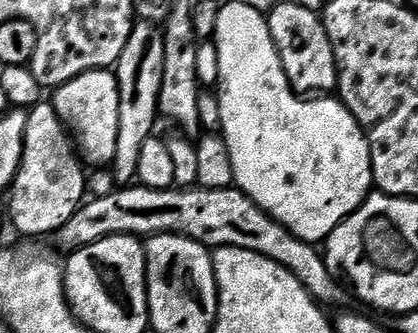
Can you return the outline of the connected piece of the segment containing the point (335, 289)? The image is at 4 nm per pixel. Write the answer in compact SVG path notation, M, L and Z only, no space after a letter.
M128 185L114 190L100 199L88 198L83 206L77 209L77 213L73 213L73 217L69 217L69 221L65 221L65 225L61 225L61 229L55 232L53 242L63 253L77 251L85 245L93 245L93 241L101 241L114 235L184 235L186 239L202 243L208 249L249 249L253 253L269 257L269 261L277 261L277 265L295 274L297 281L305 285L305 289L320 305L347 309L350 308L347 306L353 303L352 292L340 280L332 277L326 258L316 244L307 243L289 229L285 229L285 225L262 211L244 191L234 185L225 189L199 187L170 191Z

